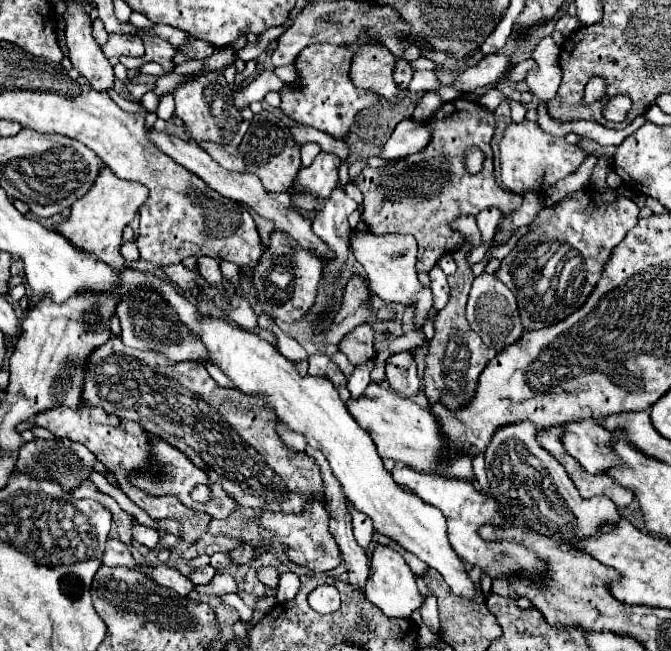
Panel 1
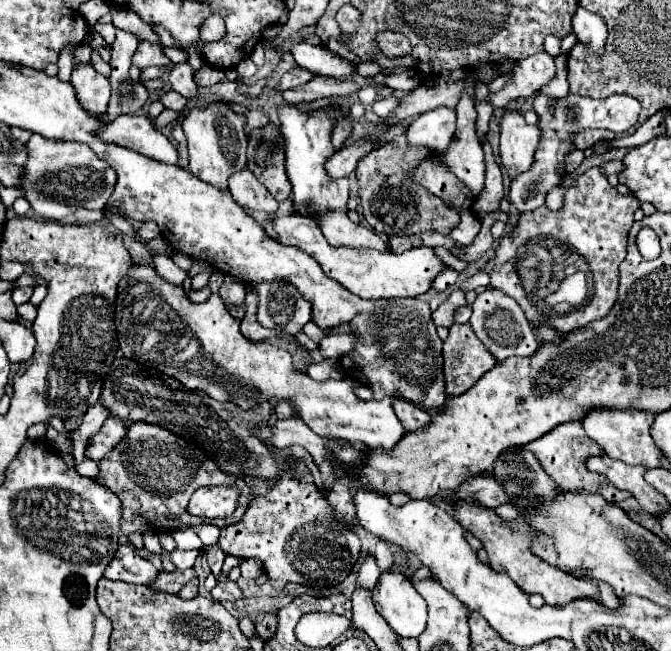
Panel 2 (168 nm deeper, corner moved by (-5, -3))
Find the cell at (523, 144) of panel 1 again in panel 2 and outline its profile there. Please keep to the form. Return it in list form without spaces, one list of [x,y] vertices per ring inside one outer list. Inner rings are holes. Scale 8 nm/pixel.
[[[505,110],[499,120],[499,154],[509,178],[529,170],[537,146],[539,128],[529,126],[521,112]]]

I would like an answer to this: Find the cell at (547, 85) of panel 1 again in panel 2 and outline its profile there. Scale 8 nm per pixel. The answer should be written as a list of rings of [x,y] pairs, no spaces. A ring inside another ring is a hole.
[[[539,52],[515,62],[511,74],[507,76],[507,84],[497,94],[489,94],[487,84],[479,82],[475,100],[491,100],[495,108],[505,108],[509,100],[535,96],[539,88],[555,76],[555,60],[547,52]]]

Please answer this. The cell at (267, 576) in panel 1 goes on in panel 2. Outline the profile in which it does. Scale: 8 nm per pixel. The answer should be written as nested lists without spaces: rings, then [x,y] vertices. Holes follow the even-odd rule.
[[[253,558],[243,560],[239,568],[241,568],[241,576],[243,576],[245,580],[255,580],[257,576],[261,576],[261,574],[263,574],[261,564],[257,564],[257,560],[253,560]]]

